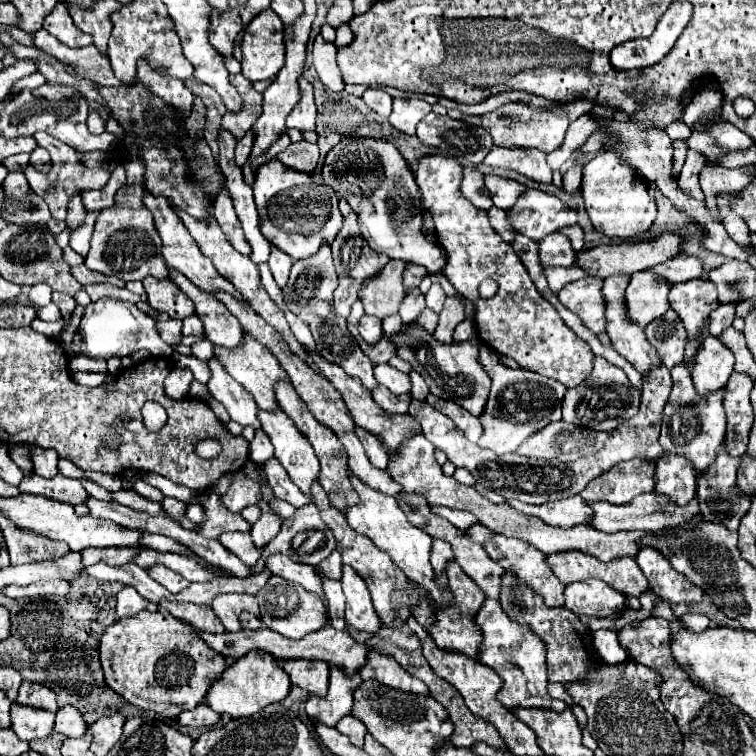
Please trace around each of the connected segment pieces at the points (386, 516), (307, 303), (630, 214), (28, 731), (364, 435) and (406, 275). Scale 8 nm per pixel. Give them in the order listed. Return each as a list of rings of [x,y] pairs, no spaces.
[[[351,474],[351,484],[357,490],[361,502],[357,506],[353,506],[353,508],[347,510],[345,516],[347,516],[349,526],[355,532],[367,536],[379,550],[387,552],[391,556],[391,560],[407,574],[409,580],[413,580],[423,590],[427,590],[429,596],[431,596],[431,600],[433,600],[433,606],[435,608],[443,608],[443,604],[451,604],[451,592],[447,592],[447,586],[439,586],[435,582],[435,572],[433,572],[433,566],[429,562],[429,558],[431,558],[429,552],[431,552],[431,542],[433,542],[431,536],[427,536],[425,530],[413,526],[407,520],[407,516],[401,510],[397,498],[387,496],[387,494],[381,494],[381,492],[369,488],[369,486],[363,486],[361,480],[355,478],[353,474]]]
[[[323,244],[323,248],[319,248],[319,252],[315,256],[293,262],[289,282],[283,288],[283,300],[293,314],[297,314],[303,322],[309,324],[321,356],[333,364],[343,366],[349,376],[359,378],[367,390],[373,390],[377,386],[377,380],[373,378],[371,360],[363,354],[357,340],[353,340],[353,336],[349,334],[345,318],[339,318],[333,312],[331,300],[333,300],[335,288],[337,288],[337,272],[333,266],[331,248],[327,244]]]
[[[605,150],[583,166],[581,196],[591,224],[609,238],[633,238],[647,230],[657,218],[655,200],[651,198],[647,184],[635,168],[621,164],[615,150]]]
[[[11,704],[11,728],[21,740],[45,738],[51,734],[55,722],[53,712],[43,712],[43,708],[27,708],[25,704]]]
[[[357,426],[355,432],[357,432],[357,436],[359,436],[359,440],[361,440],[361,444],[363,444],[363,448],[365,448],[365,452],[367,452],[369,460],[371,460],[371,464],[373,464],[375,468],[385,470],[387,464],[389,464],[389,456],[387,456],[387,452],[385,452],[383,444],[381,444],[371,432],[367,432],[365,428],[359,428],[359,426]]]
[[[415,264],[407,266],[405,272],[403,272],[403,286],[405,286],[407,290],[417,288],[419,282],[421,282],[421,276],[423,276],[425,272],[427,272],[427,270],[425,270],[423,266],[415,266]]]

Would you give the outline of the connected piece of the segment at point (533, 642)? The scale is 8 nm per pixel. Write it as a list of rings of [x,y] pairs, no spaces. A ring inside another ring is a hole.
[[[485,600],[481,610],[475,616],[475,622],[479,624],[483,632],[483,644],[481,644],[481,662],[489,668],[495,668],[499,676],[503,678],[503,688],[497,694],[499,702],[509,708],[549,708],[549,710],[561,712],[567,705],[558,699],[551,698],[547,694],[547,666],[545,666],[545,644],[527,628],[525,624],[515,624],[509,620],[497,600]]]

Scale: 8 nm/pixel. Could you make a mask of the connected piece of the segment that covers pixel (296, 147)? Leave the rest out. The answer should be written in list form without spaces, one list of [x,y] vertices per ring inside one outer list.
[[[301,140],[301,142],[291,142],[287,146],[287,150],[279,152],[277,158],[295,168],[295,170],[303,170],[303,172],[313,172],[315,166],[317,166],[317,160],[319,160],[319,148],[317,144],[311,144],[307,140]]]

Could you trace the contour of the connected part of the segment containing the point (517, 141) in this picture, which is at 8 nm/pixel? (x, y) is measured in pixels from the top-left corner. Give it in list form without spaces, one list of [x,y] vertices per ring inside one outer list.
[[[577,100],[569,104],[559,104],[555,108],[533,108],[525,102],[507,102],[499,106],[495,112],[483,114],[475,118],[475,122],[483,128],[487,128],[495,140],[495,146],[521,146],[521,148],[539,148],[545,152],[553,152],[561,146],[565,132],[573,120],[577,120],[583,112],[589,112],[595,108],[595,100]]]

